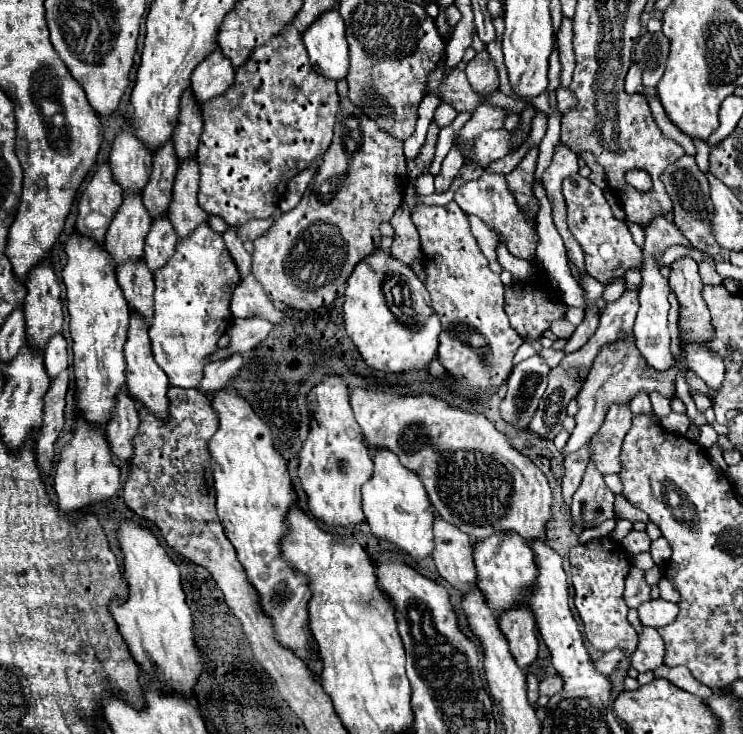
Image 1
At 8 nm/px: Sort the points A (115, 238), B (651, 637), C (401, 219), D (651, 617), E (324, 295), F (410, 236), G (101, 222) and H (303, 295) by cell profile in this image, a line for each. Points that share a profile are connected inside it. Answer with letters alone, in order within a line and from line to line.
A
B
C F
D
E H
G

